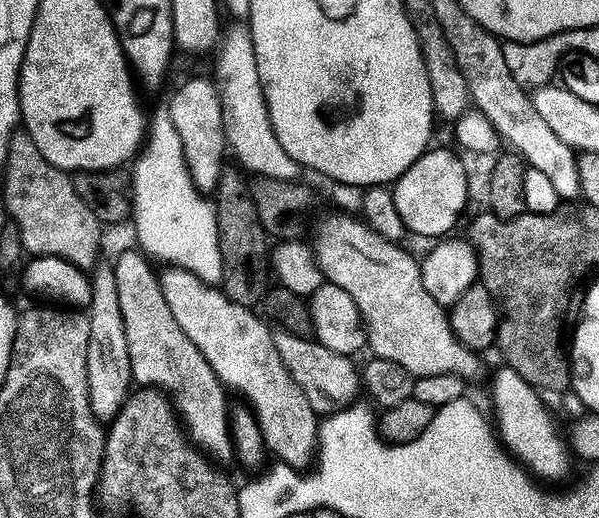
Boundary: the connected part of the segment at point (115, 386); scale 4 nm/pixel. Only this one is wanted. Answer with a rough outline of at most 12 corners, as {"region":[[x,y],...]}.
{"region":[[114,269],[91,274],[86,384],[95,417],[132,385]]}

